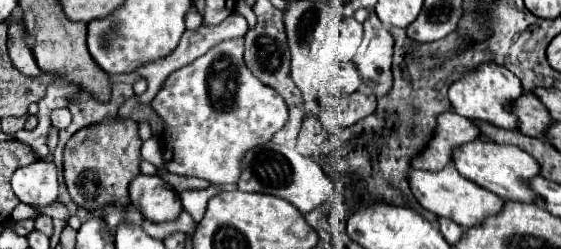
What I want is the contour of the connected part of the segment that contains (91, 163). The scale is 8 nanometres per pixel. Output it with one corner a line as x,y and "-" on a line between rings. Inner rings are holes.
108,119
80,129
64,149
64,181
72,201
90,213
106,205
126,209
130,205
128,185
140,175
140,147
142,139
138,137
138,125
134,121

